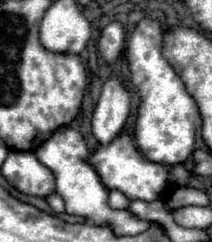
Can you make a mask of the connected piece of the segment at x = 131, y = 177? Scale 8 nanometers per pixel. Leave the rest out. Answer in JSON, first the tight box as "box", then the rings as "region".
{"box":[91,114,167,200],"region":[[[135,114],[129,116],[125,128],[119,132],[119,136],[115,136],[115,140],[111,140],[111,144],[99,146],[91,152],[91,166],[95,168],[95,172],[99,172],[99,178],[109,190],[121,190],[131,200],[161,200],[167,190],[167,168],[163,164],[145,160],[143,154],[137,150],[137,146],[133,144],[133,136],[129,134],[129,128],[135,126],[135,120]]]}

